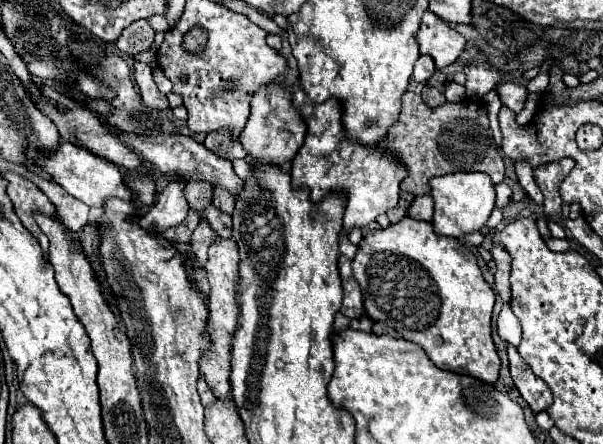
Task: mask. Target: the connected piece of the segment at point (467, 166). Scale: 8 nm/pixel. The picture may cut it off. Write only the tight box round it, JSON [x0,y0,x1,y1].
[381,91,505,195]

